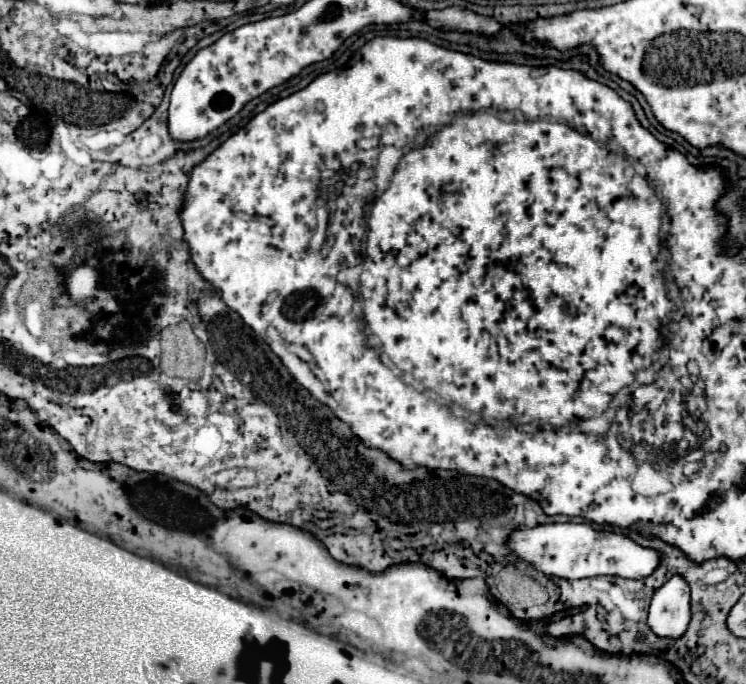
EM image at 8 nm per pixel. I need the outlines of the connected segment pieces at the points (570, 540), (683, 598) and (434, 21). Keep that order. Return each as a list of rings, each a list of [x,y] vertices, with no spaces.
[[[535,524],[515,528],[507,538],[507,548],[549,578],[587,578],[587,576],[621,576],[621,578],[645,578],[659,564],[659,554],[651,548],[643,548],[633,540],[613,534],[597,532],[589,524]]]
[[[671,576],[661,594],[653,594],[649,606],[649,626],[657,636],[679,638],[687,630],[689,610],[689,584],[683,576]]]
[[[457,6],[439,12],[431,10],[425,14],[425,20],[441,30],[463,30],[463,32],[483,32],[483,34],[499,32],[499,24],[493,18],[485,18]]]

